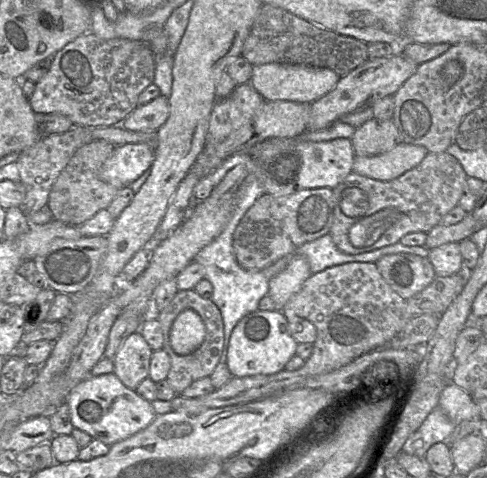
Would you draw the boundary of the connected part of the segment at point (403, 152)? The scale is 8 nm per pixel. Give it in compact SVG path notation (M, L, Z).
M400 142L392 150L368 157L355 156L354 173L379 181L391 181L418 166L427 156L423 146Z

